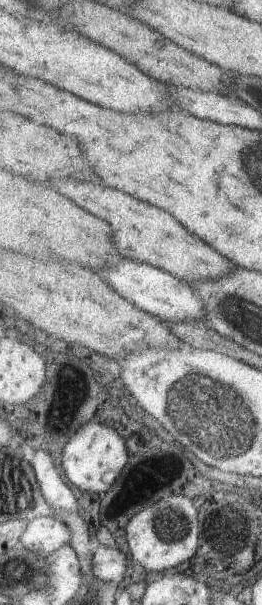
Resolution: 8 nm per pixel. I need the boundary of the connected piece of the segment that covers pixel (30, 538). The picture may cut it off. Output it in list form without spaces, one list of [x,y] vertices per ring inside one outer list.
[[[52,515],[35,517],[21,535],[28,551],[51,555],[70,542],[70,530],[63,521]]]

